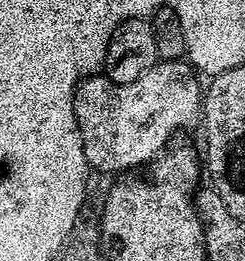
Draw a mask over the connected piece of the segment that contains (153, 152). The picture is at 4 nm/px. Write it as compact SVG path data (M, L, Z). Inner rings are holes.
M184 60L157 61L130 84L114 84L106 76L85 78L76 90L74 109L84 108L84 118L88 122L102 122L102 134L100 138L81 135L83 161L104 174L116 174L112 176L135 171L132 170L135 166L147 167L162 148L169 145L169 138L201 121L202 82L200 86L199 80L197 71ZM160 122L164 122L164 130L160 129ZM158 138L162 148L156 145Z

